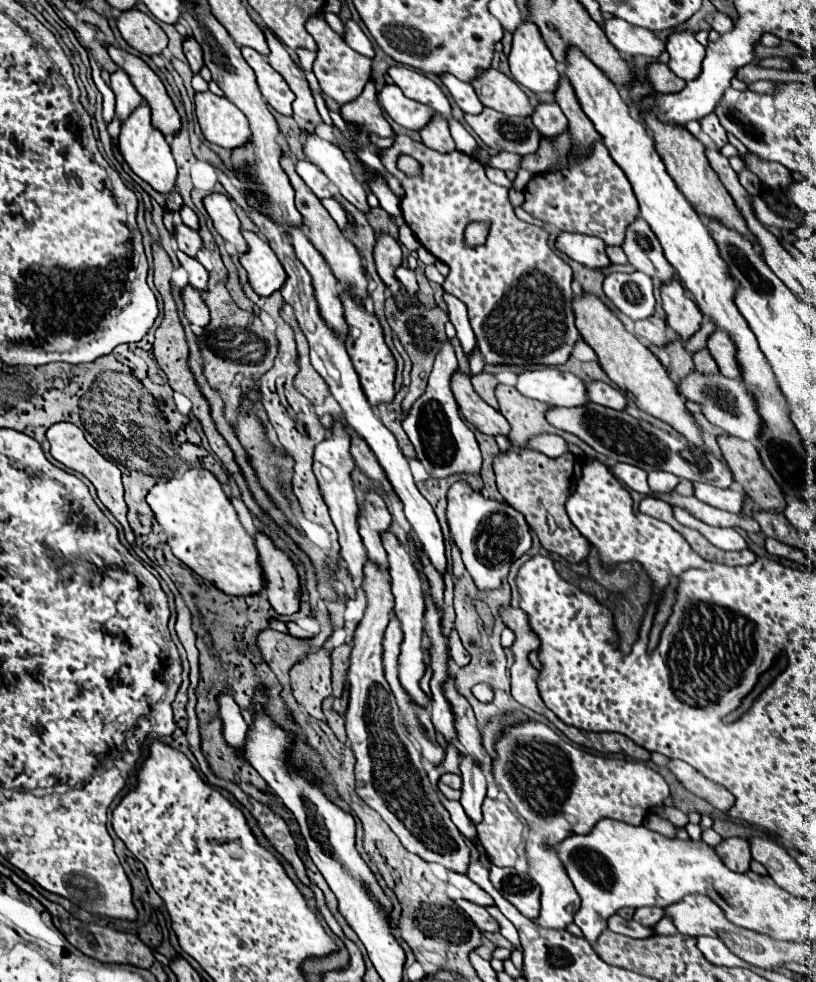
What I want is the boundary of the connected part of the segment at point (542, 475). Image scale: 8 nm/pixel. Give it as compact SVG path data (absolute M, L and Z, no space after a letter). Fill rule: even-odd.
M508 450L494 458L494 470L500 494L508 504L524 514L526 522L548 552L554 552L568 562L582 562L588 556L588 540L576 530L564 510L564 502L574 492L576 482L582 476L582 463L575 456L562 454L558 458L548 458L532 450Z

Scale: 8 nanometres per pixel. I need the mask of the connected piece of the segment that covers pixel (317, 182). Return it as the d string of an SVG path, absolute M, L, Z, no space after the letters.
M300 160L300 162L296 164L296 172L298 172L298 176L306 182L306 186L308 186L320 200L332 196L330 186L328 186L330 180L324 176L324 172L322 172L318 166L314 166L312 162Z

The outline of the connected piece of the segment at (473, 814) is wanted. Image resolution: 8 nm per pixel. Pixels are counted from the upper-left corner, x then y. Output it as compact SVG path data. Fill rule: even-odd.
M466 752L462 754L462 762L460 762L460 776L464 780L464 786L462 786L462 798L460 798L460 804L466 806L466 814L472 818L474 824L480 822L482 818L482 812L480 812L480 806L486 798L486 776L484 776L484 770L482 766L472 760Z

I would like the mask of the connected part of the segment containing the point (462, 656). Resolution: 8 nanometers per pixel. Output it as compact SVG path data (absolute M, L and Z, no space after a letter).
M452 630L448 642L450 642L450 646L452 646L450 658L454 660L454 664L456 664L458 668L466 666L466 664L468 664L468 652L464 650L464 646L462 646L462 642L460 642L460 638L458 638L458 634L456 634L456 630Z

